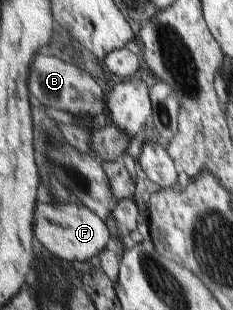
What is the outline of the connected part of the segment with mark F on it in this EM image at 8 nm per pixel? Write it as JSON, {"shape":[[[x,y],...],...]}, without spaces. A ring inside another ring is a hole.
{"shape":[[[77,200],[63,203],[39,203],[37,205],[37,227],[35,235],[37,239],[53,253],[55,257],[73,263],[83,261],[89,263],[93,257],[97,257],[109,245],[111,233],[107,229],[104,220],[92,209],[79,203]]]}

